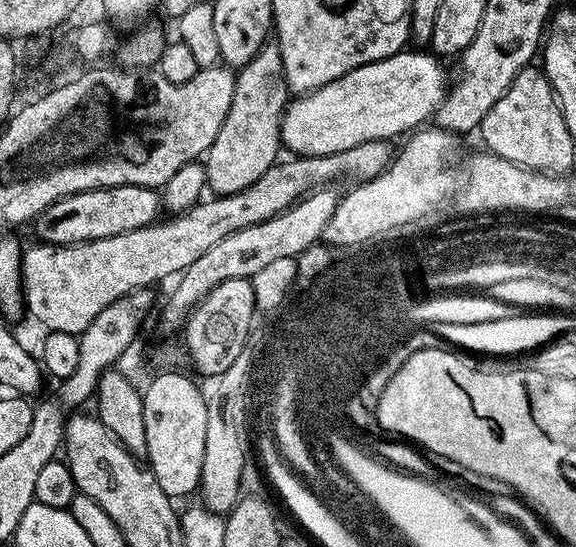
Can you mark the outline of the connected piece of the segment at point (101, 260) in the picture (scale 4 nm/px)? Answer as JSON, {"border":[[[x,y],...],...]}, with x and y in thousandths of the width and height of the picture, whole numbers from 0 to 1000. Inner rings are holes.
{"border":[[[639,260],[637,263],[623,263],[616,271],[602,271],[594,282],[569,282],[568,285],[554,285],[552,289],[524,289],[521,285],[503,287],[503,296],[483,293],[474,298],[470,307],[464,307],[464,314],[457,314],[457,322],[450,322],[450,329],[443,329],[443,336],[436,336],[429,344],[422,344],[422,351],[408,351],[406,355],[385,355],[382,358],[365,360],[361,366],[351,366],[335,377],[330,384],[323,384],[319,391],[288,397],[285,402],[274,402],[264,413],[250,413],[234,424],[214,424],[207,431],[186,431],[179,439],[158,439],[156,442],[139,442],[128,450],[87,450],[83,446],[63,446],[42,459],[36,468],[36,510],[40,512],[40,527],[43,528],[43,565],[49,580],[57,580],[68,594],[78,596],[80,605],[94,603],[95,607],[116,607],[118,611],[132,611],[139,614],[151,600],[151,592],[158,592],[158,585],[165,585],[165,578],[172,578],[172,570],[179,570],[179,563],[186,563],[189,556],[200,556],[200,548],[207,548],[214,541],[220,541],[236,530],[271,525],[271,516],[280,516],[285,508],[299,510],[302,505],[313,503],[316,494],[323,494],[332,483],[339,483],[339,475],[345,475],[345,468],[352,468],[352,461],[359,461],[372,450],[380,446],[380,439],[394,439],[394,431],[401,431],[408,424],[415,424],[422,417],[436,417],[436,410],[457,410],[457,402],[470,402],[481,391],[500,384],[502,378],[516,375],[531,355],[538,353],[545,344],[564,344],[583,325],[620,325],[613,329],[639,329],[642,325],[656,325],[667,314],[670,303],[679,294],[679,274],[675,282],[677,261],[667,260]]]}

